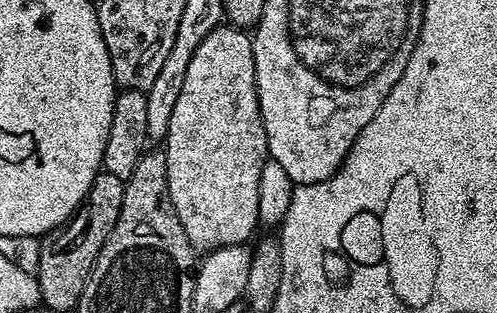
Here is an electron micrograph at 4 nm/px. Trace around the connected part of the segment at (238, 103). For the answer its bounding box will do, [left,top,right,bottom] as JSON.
[163,26,270,250]

